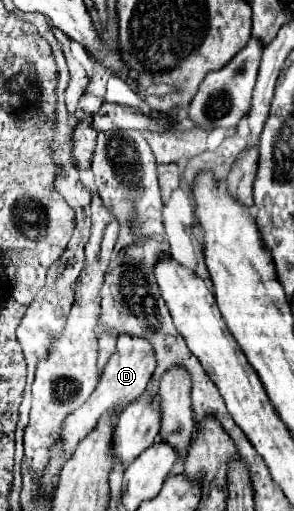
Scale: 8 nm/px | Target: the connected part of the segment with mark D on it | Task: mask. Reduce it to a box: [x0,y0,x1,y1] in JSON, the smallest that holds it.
[41,333,155,491]

